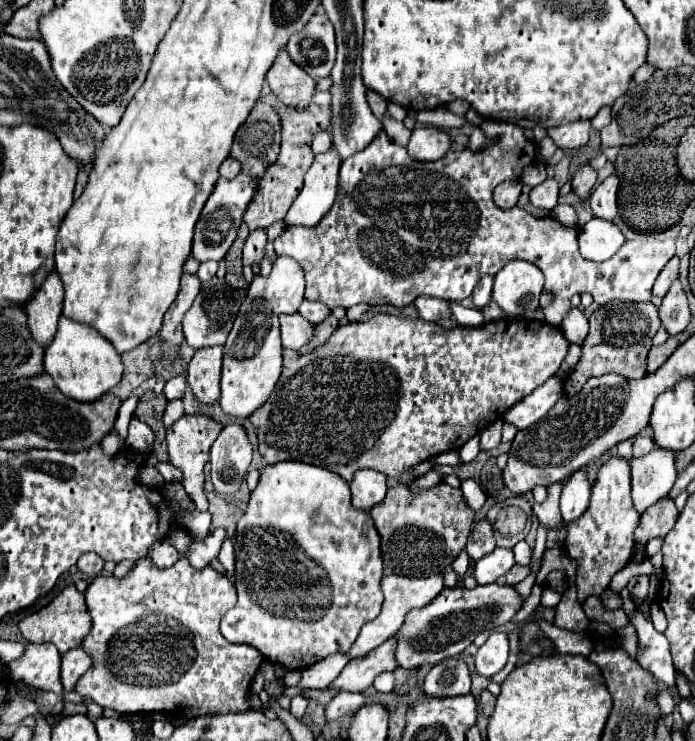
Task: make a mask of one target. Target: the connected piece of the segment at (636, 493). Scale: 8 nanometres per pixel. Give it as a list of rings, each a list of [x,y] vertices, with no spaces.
[[[653,449],[631,461],[631,497],[639,513],[665,497],[677,479],[675,453]]]

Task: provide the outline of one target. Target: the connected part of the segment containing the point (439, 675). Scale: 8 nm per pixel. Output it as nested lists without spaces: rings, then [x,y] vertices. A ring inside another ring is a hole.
[[[453,657],[435,665],[423,683],[427,697],[457,697],[467,695],[471,689],[471,673],[463,659]]]

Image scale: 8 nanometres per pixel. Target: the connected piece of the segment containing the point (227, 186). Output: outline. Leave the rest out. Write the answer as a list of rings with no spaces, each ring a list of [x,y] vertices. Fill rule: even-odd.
[[[239,173],[235,179],[219,179],[211,197],[207,199],[203,213],[195,225],[195,239],[193,239],[193,251],[191,255],[197,261],[209,261],[209,259],[223,259],[229,247],[233,245],[237,231],[243,221],[243,213],[249,207],[249,201],[253,201],[253,193],[257,193],[257,177]]]

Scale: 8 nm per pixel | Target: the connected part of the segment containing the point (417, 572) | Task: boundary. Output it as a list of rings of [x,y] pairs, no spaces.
[[[397,483],[389,487],[385,501],[371,509],[371,517],[381,537],[383,565],[397,575],[429,577],[447,571],[465,549],[475,511],[465,505],[461,489],[435,485],[423,493],[411,493],[407,483]]]

